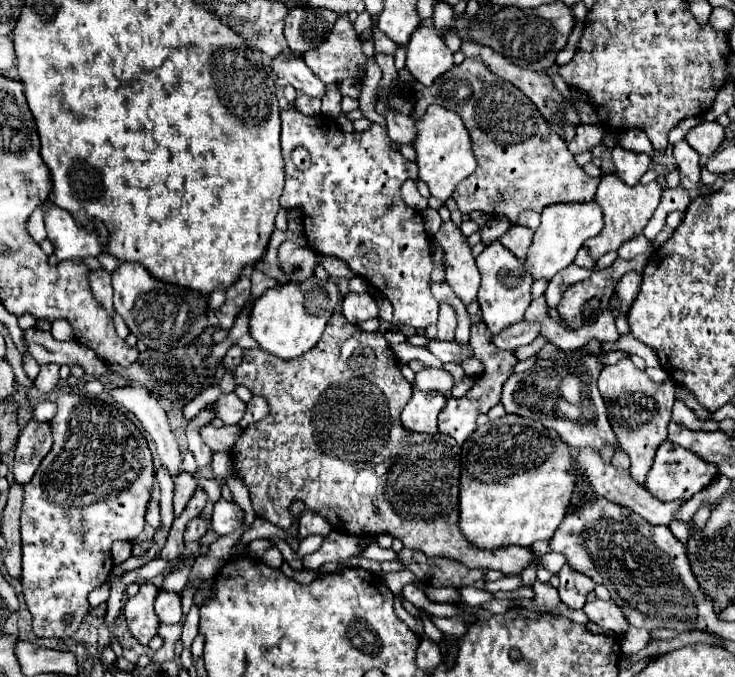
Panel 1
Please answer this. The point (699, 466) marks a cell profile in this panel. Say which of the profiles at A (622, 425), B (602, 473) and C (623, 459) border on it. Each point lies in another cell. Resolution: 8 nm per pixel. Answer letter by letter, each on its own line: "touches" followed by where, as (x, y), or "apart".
A: touches (653, 461)
B: touches (661, 499)
C: apart

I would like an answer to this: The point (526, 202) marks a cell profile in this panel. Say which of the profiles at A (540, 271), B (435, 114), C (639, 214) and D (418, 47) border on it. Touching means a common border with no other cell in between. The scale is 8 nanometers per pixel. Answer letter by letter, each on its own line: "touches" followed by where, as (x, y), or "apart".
A: touches (566, 202)
B: touches (468, 133)
C: touches (596, 187)
D: touches (434, 81)

